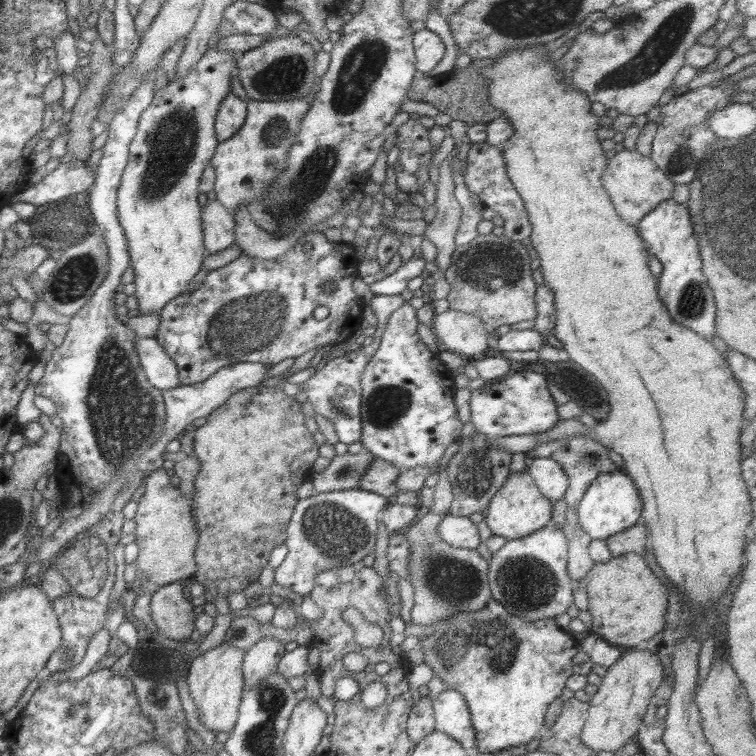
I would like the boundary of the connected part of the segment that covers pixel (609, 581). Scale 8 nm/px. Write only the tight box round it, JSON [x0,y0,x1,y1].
[587,553,666,649]

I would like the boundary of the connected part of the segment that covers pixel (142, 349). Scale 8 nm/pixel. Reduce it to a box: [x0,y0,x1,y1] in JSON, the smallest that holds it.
[135,337,181,391]

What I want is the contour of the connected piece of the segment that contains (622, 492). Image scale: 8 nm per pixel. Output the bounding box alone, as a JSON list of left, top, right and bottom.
[577,469,643,540]

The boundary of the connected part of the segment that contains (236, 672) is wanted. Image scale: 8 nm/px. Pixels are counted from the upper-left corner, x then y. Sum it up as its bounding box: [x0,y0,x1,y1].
[188,641,246,735]

